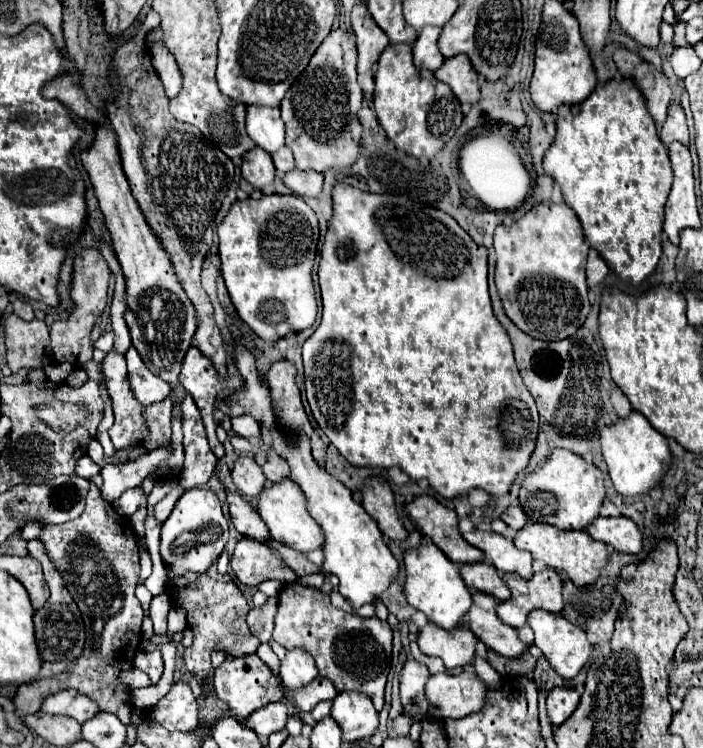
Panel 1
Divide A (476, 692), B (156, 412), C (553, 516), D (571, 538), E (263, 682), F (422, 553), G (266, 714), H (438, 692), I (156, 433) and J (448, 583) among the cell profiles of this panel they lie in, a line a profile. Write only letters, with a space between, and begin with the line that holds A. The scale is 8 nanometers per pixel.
A H
B I
C
D
E
F J
G

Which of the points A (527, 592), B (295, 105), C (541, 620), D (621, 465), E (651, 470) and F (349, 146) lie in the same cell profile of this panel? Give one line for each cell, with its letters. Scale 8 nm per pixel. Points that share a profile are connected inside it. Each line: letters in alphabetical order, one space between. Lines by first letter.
A
B F
C
D E

